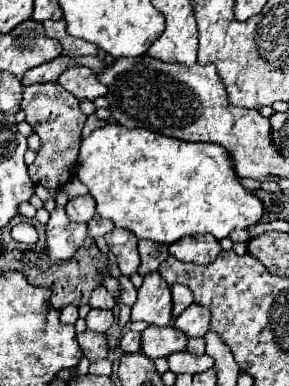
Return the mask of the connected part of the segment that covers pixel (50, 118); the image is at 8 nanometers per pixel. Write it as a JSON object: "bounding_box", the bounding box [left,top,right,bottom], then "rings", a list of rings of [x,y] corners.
{"bounding_box":[22,83,86,189],"rings":[[[34,83],[24,89],[22,111],[26,113],[26,121],[32,125],[34,133],[38,133],[42,141],[36,161],[28,167],[30,179],[36,185],[48,189],[58,189],[66,185],[76,169],[76,157],[82,141],[82,127],[86,121],[86,115],[80,111],[76,97],[72,97],[72,93],[64,93],[64,89],[60,89],[60,83]]]}

